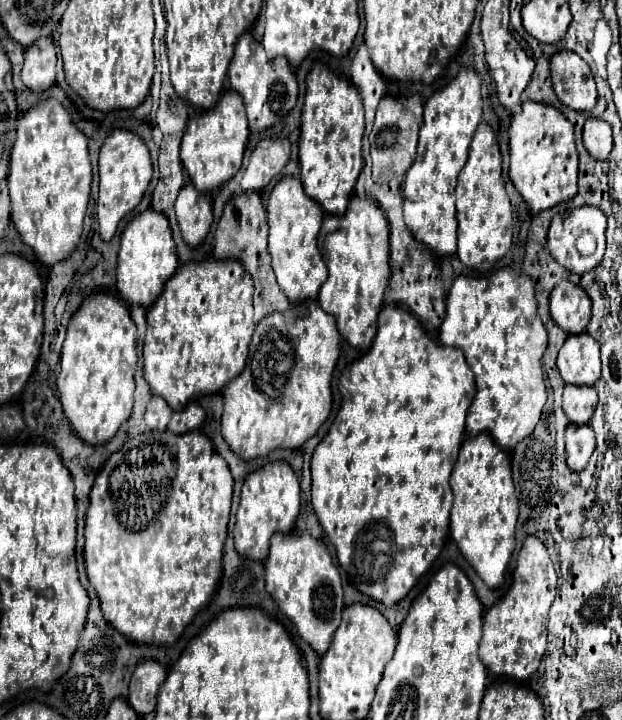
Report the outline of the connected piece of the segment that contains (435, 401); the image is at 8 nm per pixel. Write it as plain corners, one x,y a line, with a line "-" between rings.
384,306
378,314
378,332
374,338
372,348
354,364
350,364
342,376
340,376
340,392
342,392
342,406
330,426
330,432
326,438
318,444
314,456
312,456
312,506
318,516
320,526
324,528
328,540
336,548
336,556
340,566
348,572
350,582
356,586
358,592
370,596
376,602
382,602
384,606
398,604
416,584
416,580
430,568
430,564
436,560
436,556
442,550
442,544
448,536
450,526
450,508
452,508
452,490
450,490
450,474
452,466
458,458
460,444
464,440
464,422
468,408
476,396
476,382
470,366
466,364
464,354
458,348
444,348
436,340
432,340
404,310
402,306

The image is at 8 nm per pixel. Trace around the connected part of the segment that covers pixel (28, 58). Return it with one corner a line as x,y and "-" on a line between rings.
42,38
32,50
24,52
22,82
32,92
44,92
54,86
56,74
56,48
52,38

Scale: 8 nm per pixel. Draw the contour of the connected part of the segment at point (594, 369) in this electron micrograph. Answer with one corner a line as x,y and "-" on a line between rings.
570,334
558,352
558,368
566,384
594,386
600,378
600,344
588,334

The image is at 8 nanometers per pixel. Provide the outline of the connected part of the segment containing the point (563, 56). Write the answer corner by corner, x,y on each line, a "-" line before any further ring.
562,50
550,58
550,68
554,92
562,104
576,112
594,108
596,82
586,60
570,50

